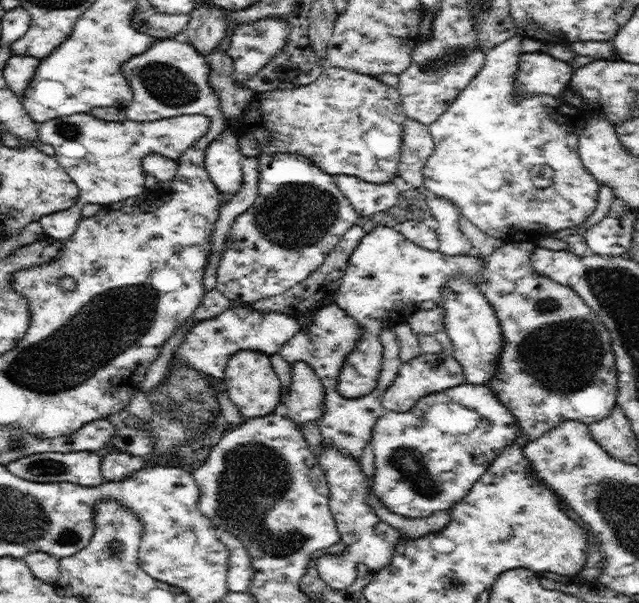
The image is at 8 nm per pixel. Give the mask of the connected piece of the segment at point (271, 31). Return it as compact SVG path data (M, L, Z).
M263 18L259 22L249 22L249 24L241 24L230 32L231 42L227 54L232 57L234 62L233 79L235 79L236 86L247 88L245 81L251 75L257 74L265 66L273 55L281 53L283 45L287 43L289 37L289 22L283 18Z

